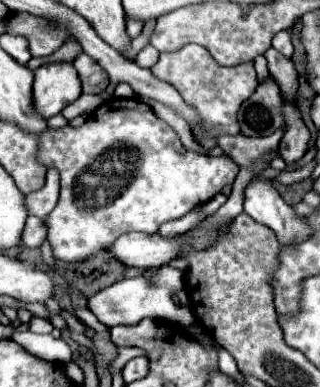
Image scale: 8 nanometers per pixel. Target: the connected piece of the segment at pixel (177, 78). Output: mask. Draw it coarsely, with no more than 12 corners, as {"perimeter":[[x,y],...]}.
{"perimeter":[[202,45],[162,53],[152,73],[206,121],[238,133],[258,87],[254,63],[222,67]]}

